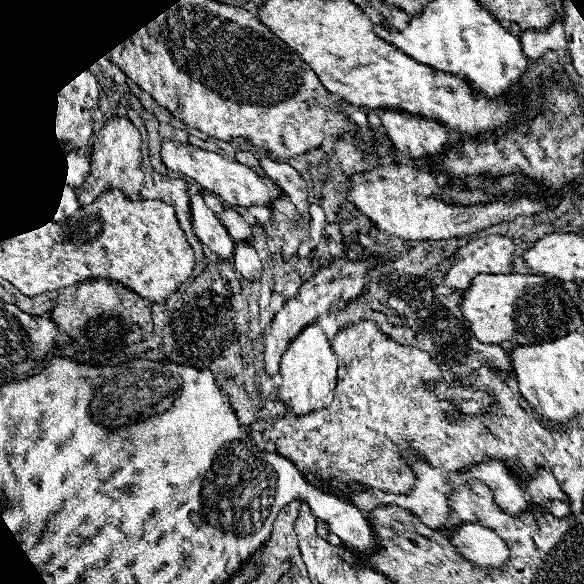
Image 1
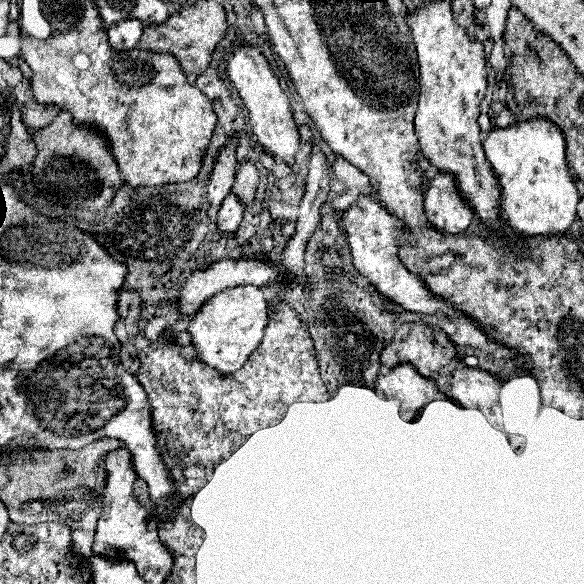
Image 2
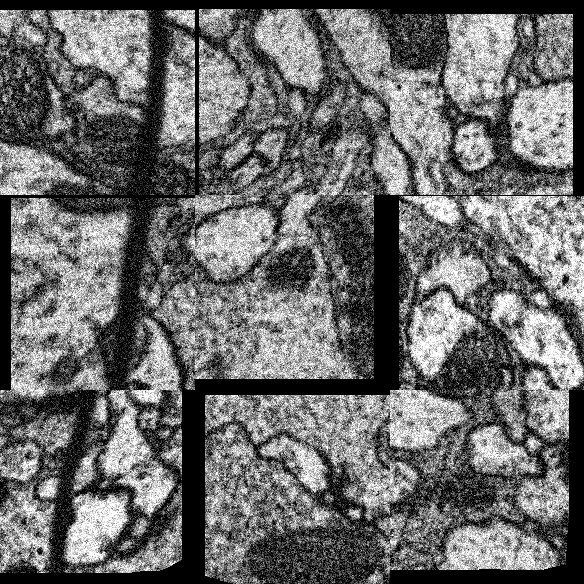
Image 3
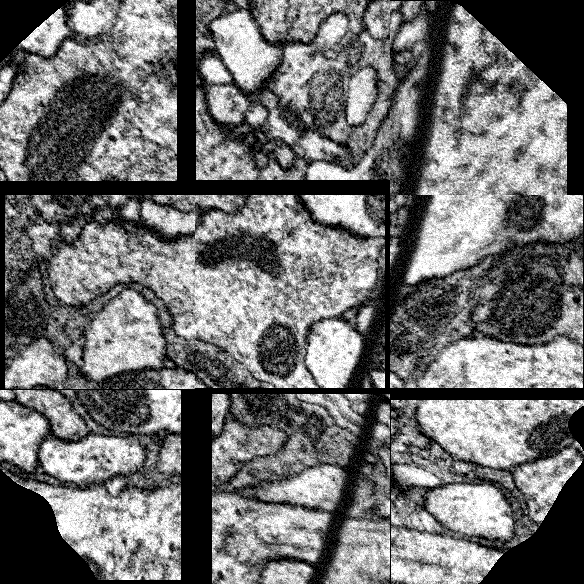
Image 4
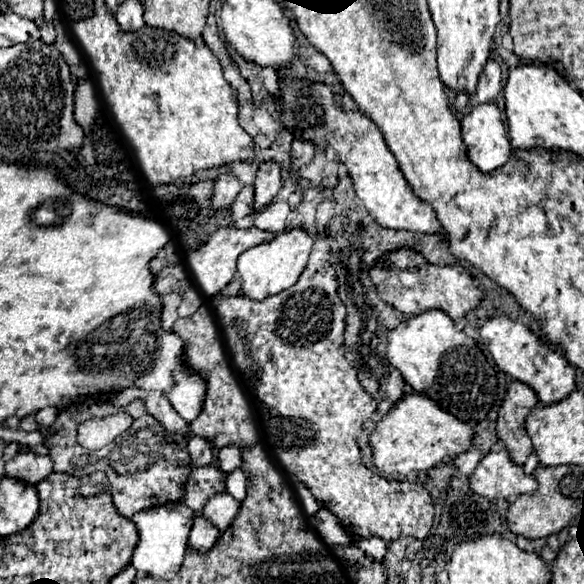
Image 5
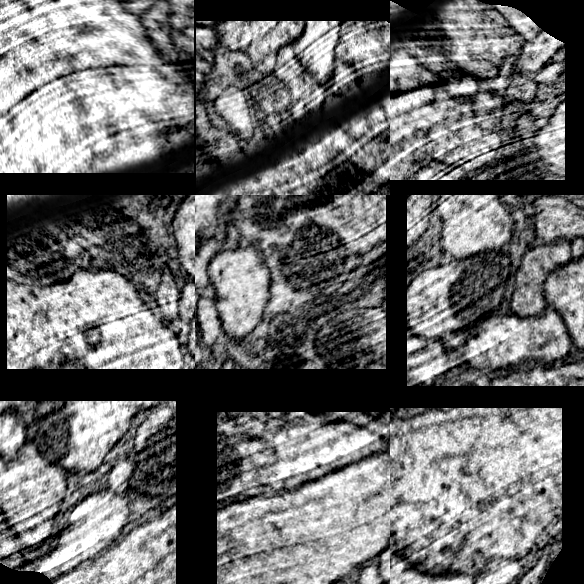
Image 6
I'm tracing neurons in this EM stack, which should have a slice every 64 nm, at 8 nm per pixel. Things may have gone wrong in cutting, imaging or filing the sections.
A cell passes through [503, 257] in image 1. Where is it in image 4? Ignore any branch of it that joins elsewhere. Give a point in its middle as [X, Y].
[217, 460]

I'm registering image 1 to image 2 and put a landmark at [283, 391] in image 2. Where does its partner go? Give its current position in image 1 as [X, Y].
[376, 377]

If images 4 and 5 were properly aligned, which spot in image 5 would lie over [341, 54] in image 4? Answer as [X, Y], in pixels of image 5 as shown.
[95, 471]

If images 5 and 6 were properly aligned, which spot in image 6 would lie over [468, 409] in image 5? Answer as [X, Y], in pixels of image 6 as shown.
[500, 259]

